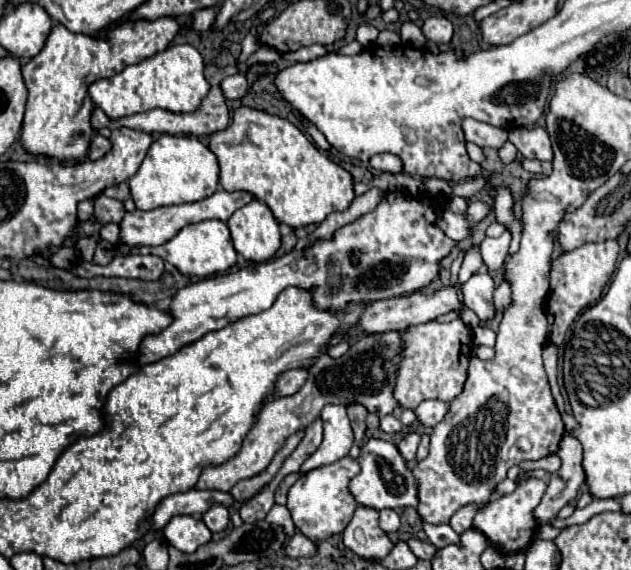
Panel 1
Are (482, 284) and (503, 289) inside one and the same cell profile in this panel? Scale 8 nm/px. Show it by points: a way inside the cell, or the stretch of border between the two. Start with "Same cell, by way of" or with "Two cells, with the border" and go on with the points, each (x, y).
Two cells, with the border (496, 287), (495, 292), (493, 294), (493, 303), (494, 306), (496, 306), (496, 311), (498, 314)

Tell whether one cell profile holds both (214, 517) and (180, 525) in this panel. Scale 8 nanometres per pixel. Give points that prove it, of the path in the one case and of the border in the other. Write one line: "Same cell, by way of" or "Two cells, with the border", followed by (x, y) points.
Two cells, with the border (202, 517), (203, 522), (207, 525), (207, 528), (209, 528), (209, 530), (216, 535)

